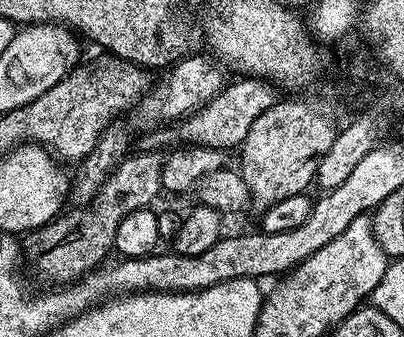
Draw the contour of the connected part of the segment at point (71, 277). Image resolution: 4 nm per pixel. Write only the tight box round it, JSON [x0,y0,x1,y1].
[26,150,164,284]

